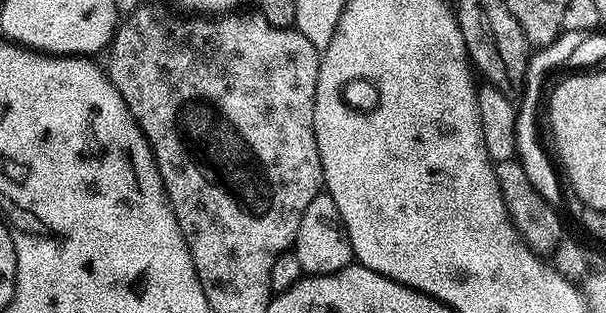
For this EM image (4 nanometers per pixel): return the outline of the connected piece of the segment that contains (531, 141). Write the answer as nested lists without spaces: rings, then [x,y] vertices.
[[[562,32],[559,34],[557,40],[549,45],[544,45],[538,48],[535,52],[530,54],[527,61],[526,69],[526,83],[524,85],[524,95],[520,98],[517,110],[517,147],[515,148],[516,158],[522,163],[522,167],[525,170],[525,175],[528,176],[529,183],[536,188],[537,193],[541,195],[543,199],[550,206],[558,208],[561,205],[563,195],[561,193],[561,187],[563,188],[560,176],[559,179],[555,173],[556,166],[554,162],[550,161],[544,147],[539,143],[539,129],[537,127],[537,107],[539,105],[539,99],[541,97],[541,89],[543,87],[543,81],[547,73],[551,69],[557,67],[563,67],[572,52],[582,44],[587,35],[583,32]]]

